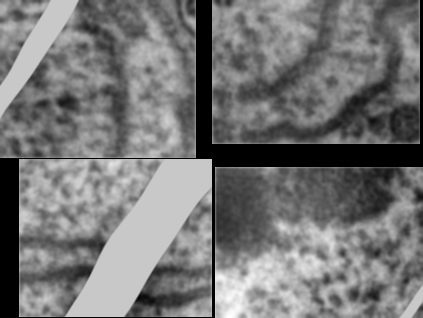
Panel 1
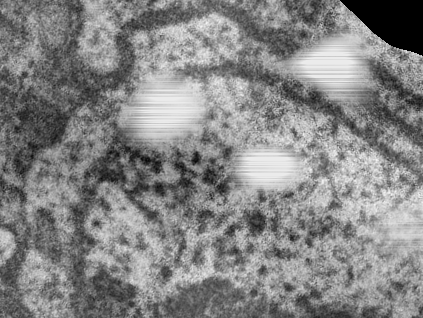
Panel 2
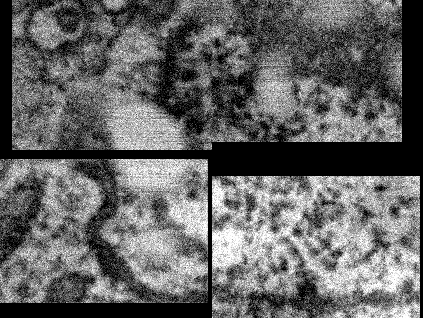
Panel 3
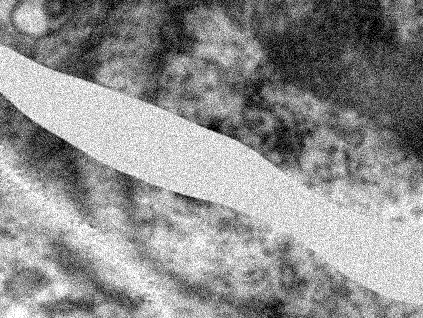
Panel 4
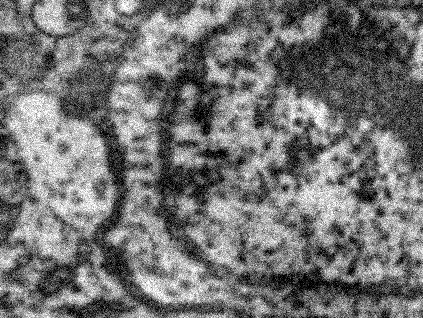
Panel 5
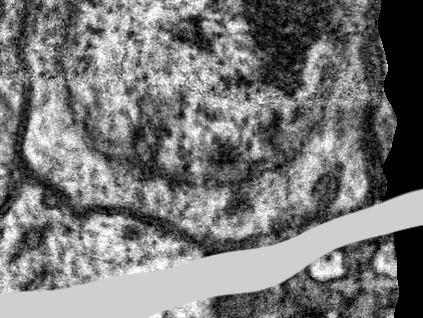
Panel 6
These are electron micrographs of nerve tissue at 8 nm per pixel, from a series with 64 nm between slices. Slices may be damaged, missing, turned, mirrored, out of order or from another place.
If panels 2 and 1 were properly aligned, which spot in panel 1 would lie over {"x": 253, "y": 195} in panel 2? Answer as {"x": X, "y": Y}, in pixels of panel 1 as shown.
{"x": 391, "y": 312}

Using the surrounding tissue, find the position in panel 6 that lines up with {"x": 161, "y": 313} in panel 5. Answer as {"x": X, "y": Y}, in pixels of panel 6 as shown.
{"x": 13, "y": 148}

